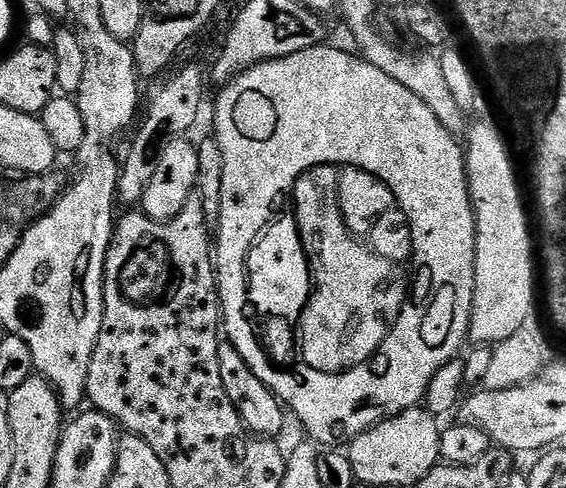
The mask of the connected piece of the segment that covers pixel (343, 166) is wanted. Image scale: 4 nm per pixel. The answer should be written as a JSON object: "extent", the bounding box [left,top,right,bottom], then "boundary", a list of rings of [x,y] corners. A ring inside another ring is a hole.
{"extent":[214,46,476,446],"boundary":[[[317,46],[307,48],[298,54],[290,54],[286,58],[278,58],[277,60],[263,60],[260,64],[255,64],[252,68],[247,68],[245,72],[241,72],[239,76],[228,81],[219,89],[220,97],[216,100],[216,132],[214,138],[218,142],[218,146],[222,150],[222,202],[220,203],[220,222],[214,228],[214,252],[244,252],[248,238],[240,236],[240,228],[274,228],[278,224],[292,224],[294,226],[294,240],[290,242],[298,242],[300,250],[294,250],[292,256],[298,256],[296,262],[300,266],[292,266],[294,270],[276,270],[276,278],[262,278],[262,306],[260,302],[256,302],[254,292],[248,282],[240,282],[240,276],[216,276],[216,287],[220,294],[220,310],[222,313],[222,332],[226,337],[227,343],[234,346],[234,350],[238,350],[238,354],[242,354],[242,358],[246,358],[246,366],[250,366],[250,370],[254,370],[254,374],[258,374],[258,378],[262,378],[262,382],[275,394],[280,403],[284,405],[289,413],[292,412],[300,419],[300,424],[309,432],[311,439],[320,446],[340,446],[345,442],[351,442],[356,436],[360,436],[366,430],[370,430],[375,424],[381,424],[382,421],[388,420],[391,416],[396,416],[400,412],[405,412],[411,408],[417,407],[423,401],[426,390],[430,386],[430,378],[434,378],[434,374],[438,374],[438,370],[442,370],[442,366],[446,366],[452,360],[457,359],[461,355],[462,349],[465,347],[468,340],[468,327],[470,326],[470,318],[472,317],[472,303],[474,302],[474,286],[476,285],[476,215],[472,209],[472,199],[470,198],[470,190],[468,189],[468,165],[466,163],[466,152],[462,147],[461,141],[452,137],[442,123],[439,122],[434,112],[430,110],[430,106],[426,106],[417,94],[412,94],[410,90],[402,86],[401,83],[394,81],[390,75],[384,74],[378,67],[372,66],[370,62],[363,60],[360,56],[353,54],[351,51],[343,52],[340,48],[328,48],[329,46]],[[314,168],[328,168],[328,170],[338,170],[338,226],[344,228],[340,234],[344,234],[344,238],[338,242],[338,238],[330,238],[324,236],[320,246],[324,244],[326,248],[320,248],[324,258],[328,258],[328,288],[318,292],[318,282],[314,276],[314,264],[306,246],[306,236],[300,224],[300,212],[278,212],[272,216],[272,212],[276,212],[276,208],[280,208],[280,204],[284,204],[284,192],[290,190],[292,186],[292,176],[296,176],[300,170],[314,170]]]}

